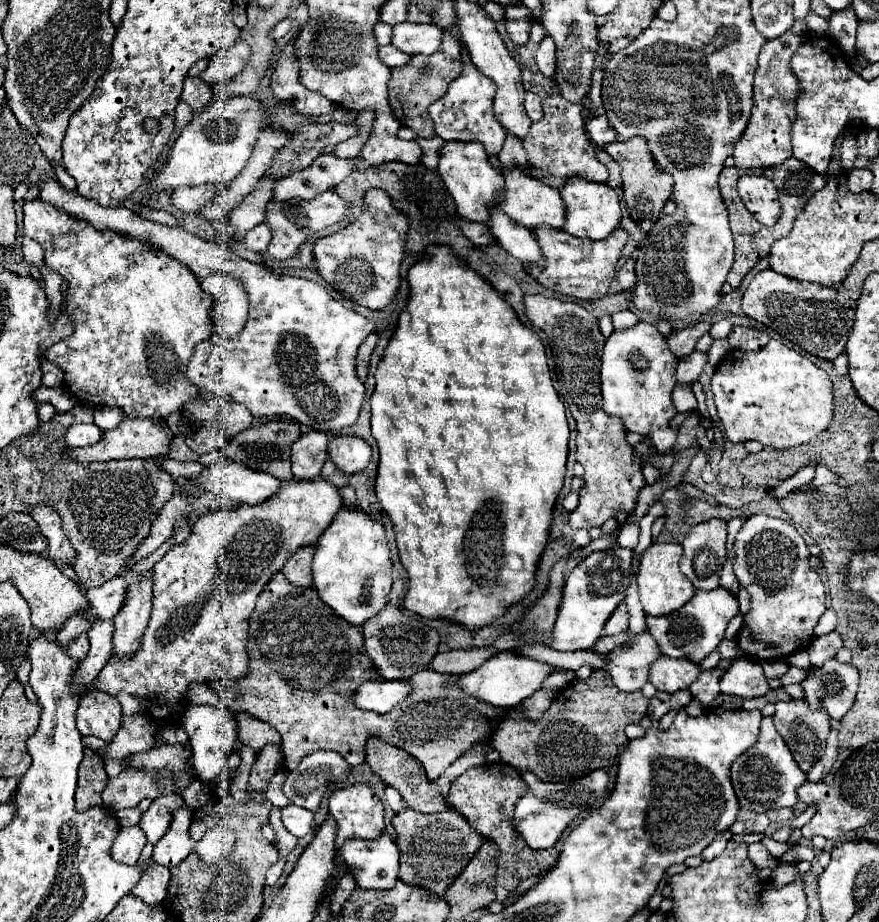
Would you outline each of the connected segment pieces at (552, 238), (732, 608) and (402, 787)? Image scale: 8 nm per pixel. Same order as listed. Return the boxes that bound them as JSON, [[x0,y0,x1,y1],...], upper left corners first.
[[524,226,626,300],[646,588,738,664],[366,736,492,814]]

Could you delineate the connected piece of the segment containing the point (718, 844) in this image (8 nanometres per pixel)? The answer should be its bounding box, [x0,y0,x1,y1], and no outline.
[702,832,732,862]

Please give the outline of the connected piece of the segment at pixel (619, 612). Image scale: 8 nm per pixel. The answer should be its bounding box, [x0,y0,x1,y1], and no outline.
[604,602,628,636]

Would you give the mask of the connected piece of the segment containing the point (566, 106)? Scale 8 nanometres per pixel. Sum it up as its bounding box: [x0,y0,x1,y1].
[522,94,608,188]

